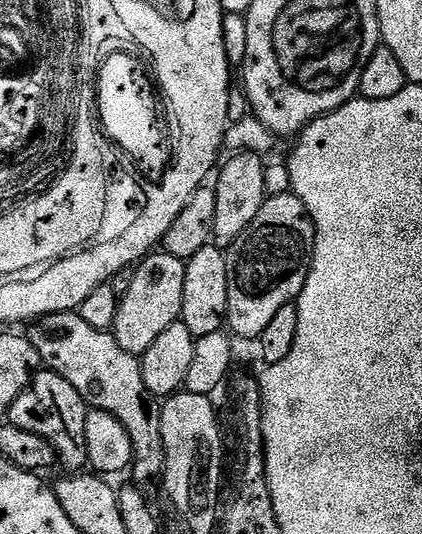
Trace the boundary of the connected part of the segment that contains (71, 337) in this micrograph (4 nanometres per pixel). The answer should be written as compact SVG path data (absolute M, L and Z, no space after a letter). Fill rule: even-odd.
M77 311L44 315L29 329L29 344L39 353L42 364L59 377L71 381L79 397L83 397L83 401L92 410L111 413L120 421L123 429L127 429L133 446L132 482L146 496L153 497L159 491L159 484L165 473L163 433L160 425L162 404L150 398L145 390L140 358L119 349L119 341L115 341L112 333L91 329L91 325L87 325L87 321L83 321Z

